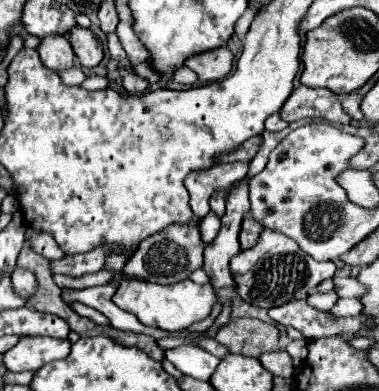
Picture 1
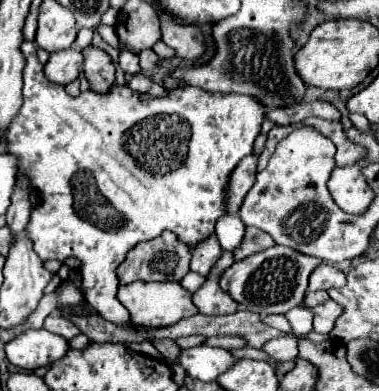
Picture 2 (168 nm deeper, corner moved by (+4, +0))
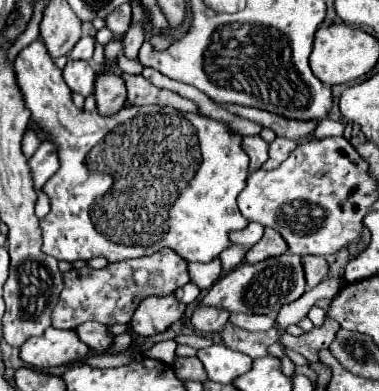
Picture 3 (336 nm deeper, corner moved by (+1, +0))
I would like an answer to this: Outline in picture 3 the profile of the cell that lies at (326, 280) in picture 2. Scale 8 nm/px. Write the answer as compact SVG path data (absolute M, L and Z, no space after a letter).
M303 255L303 271L305 271L305 281L307 289L313 289L321 281L325 281L329 265L325 257L313 257L313 255Z

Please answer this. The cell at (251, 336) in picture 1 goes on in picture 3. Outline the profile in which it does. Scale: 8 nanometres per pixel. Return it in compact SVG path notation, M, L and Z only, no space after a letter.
M177 335L175 337L175 343L179 345L191 345L195 349L203 349L203 347L209 347L213 341L209 337L203 337L203 335Z

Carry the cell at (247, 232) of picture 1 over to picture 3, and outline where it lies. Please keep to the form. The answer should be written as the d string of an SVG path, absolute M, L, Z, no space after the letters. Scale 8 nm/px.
M265 227L265 235L259 243L255 243L247 255L245 255L245 261L247 263L259 263L263 259L269 259L269 257L275 257L275 255L283 255L287 253L287 243L285 239L271 227Z

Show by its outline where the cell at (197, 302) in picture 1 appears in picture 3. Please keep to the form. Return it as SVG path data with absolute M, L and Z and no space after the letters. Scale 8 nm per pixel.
M175 295L149 297L137 307L131 319L131 329L143 337L151 337L169 329L183 315L183 311L185 305L179 303Z

